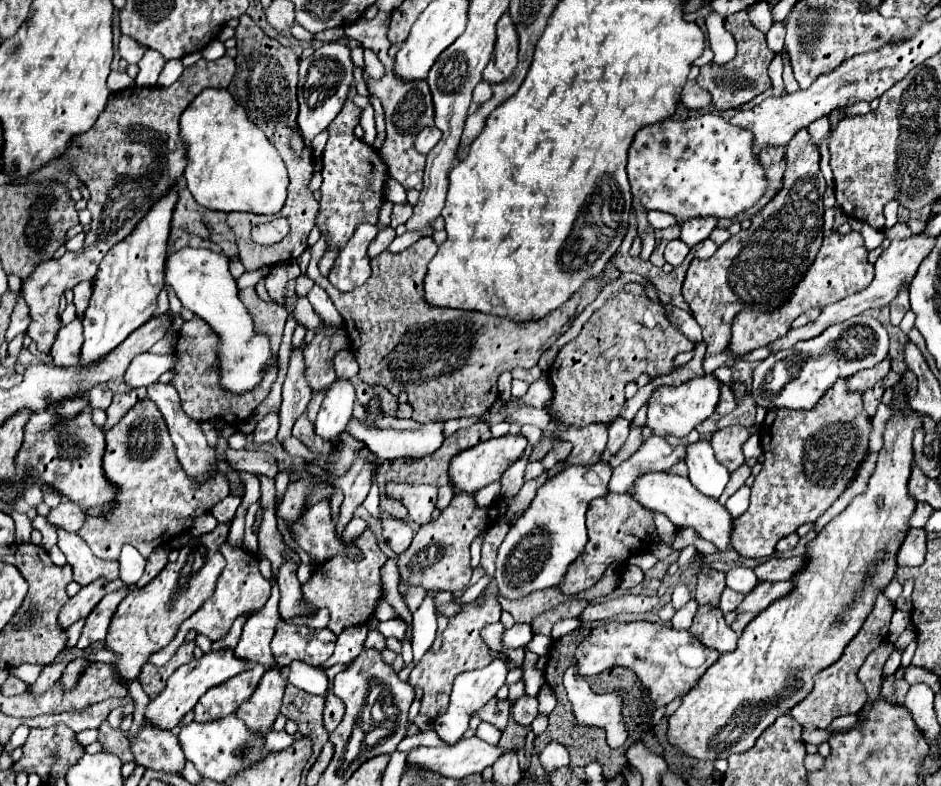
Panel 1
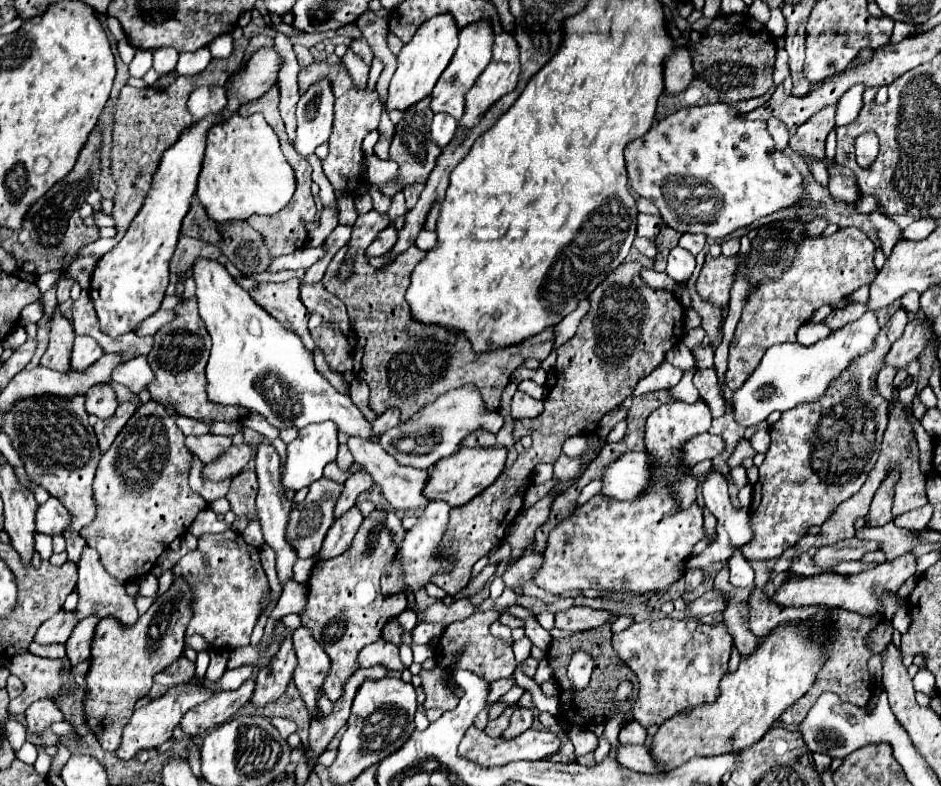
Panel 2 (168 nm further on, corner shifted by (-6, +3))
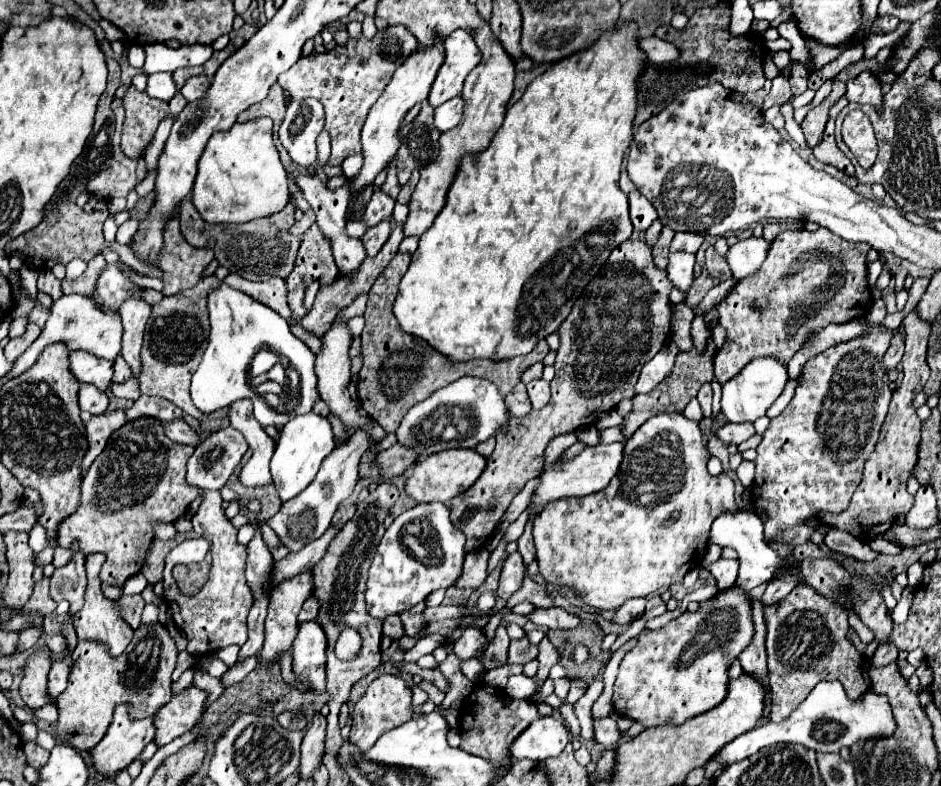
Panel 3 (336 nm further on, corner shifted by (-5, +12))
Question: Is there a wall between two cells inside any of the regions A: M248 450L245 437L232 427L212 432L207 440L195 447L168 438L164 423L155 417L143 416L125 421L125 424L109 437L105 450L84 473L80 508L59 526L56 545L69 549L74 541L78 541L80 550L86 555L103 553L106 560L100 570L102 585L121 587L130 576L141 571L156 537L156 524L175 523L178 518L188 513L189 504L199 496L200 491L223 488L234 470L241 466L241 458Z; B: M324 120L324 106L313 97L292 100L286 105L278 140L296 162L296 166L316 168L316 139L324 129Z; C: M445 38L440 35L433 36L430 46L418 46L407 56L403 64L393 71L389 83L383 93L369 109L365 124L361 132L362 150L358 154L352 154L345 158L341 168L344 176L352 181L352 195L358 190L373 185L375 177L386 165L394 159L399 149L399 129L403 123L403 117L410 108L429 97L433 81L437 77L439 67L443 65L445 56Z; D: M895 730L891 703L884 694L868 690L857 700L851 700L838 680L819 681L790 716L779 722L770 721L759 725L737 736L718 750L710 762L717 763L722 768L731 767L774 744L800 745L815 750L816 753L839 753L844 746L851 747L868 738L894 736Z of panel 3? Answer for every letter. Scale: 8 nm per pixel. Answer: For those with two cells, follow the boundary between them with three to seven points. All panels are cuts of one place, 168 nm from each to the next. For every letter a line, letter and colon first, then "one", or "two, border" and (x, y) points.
A: two, border (195, 447), (186, 461), (185, 478), (200, 490)
B: one
C: two, border (361, 151), (362, 164), (350, 179)
D: one

